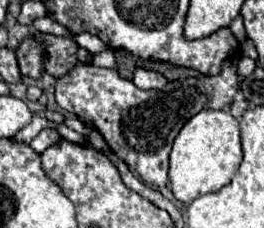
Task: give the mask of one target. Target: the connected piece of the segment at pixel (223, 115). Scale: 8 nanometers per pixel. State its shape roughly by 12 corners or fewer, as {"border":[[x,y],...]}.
{"border":[[201,110],[177,134],[171,192],[219,192],[241,164],[239,120]]}

